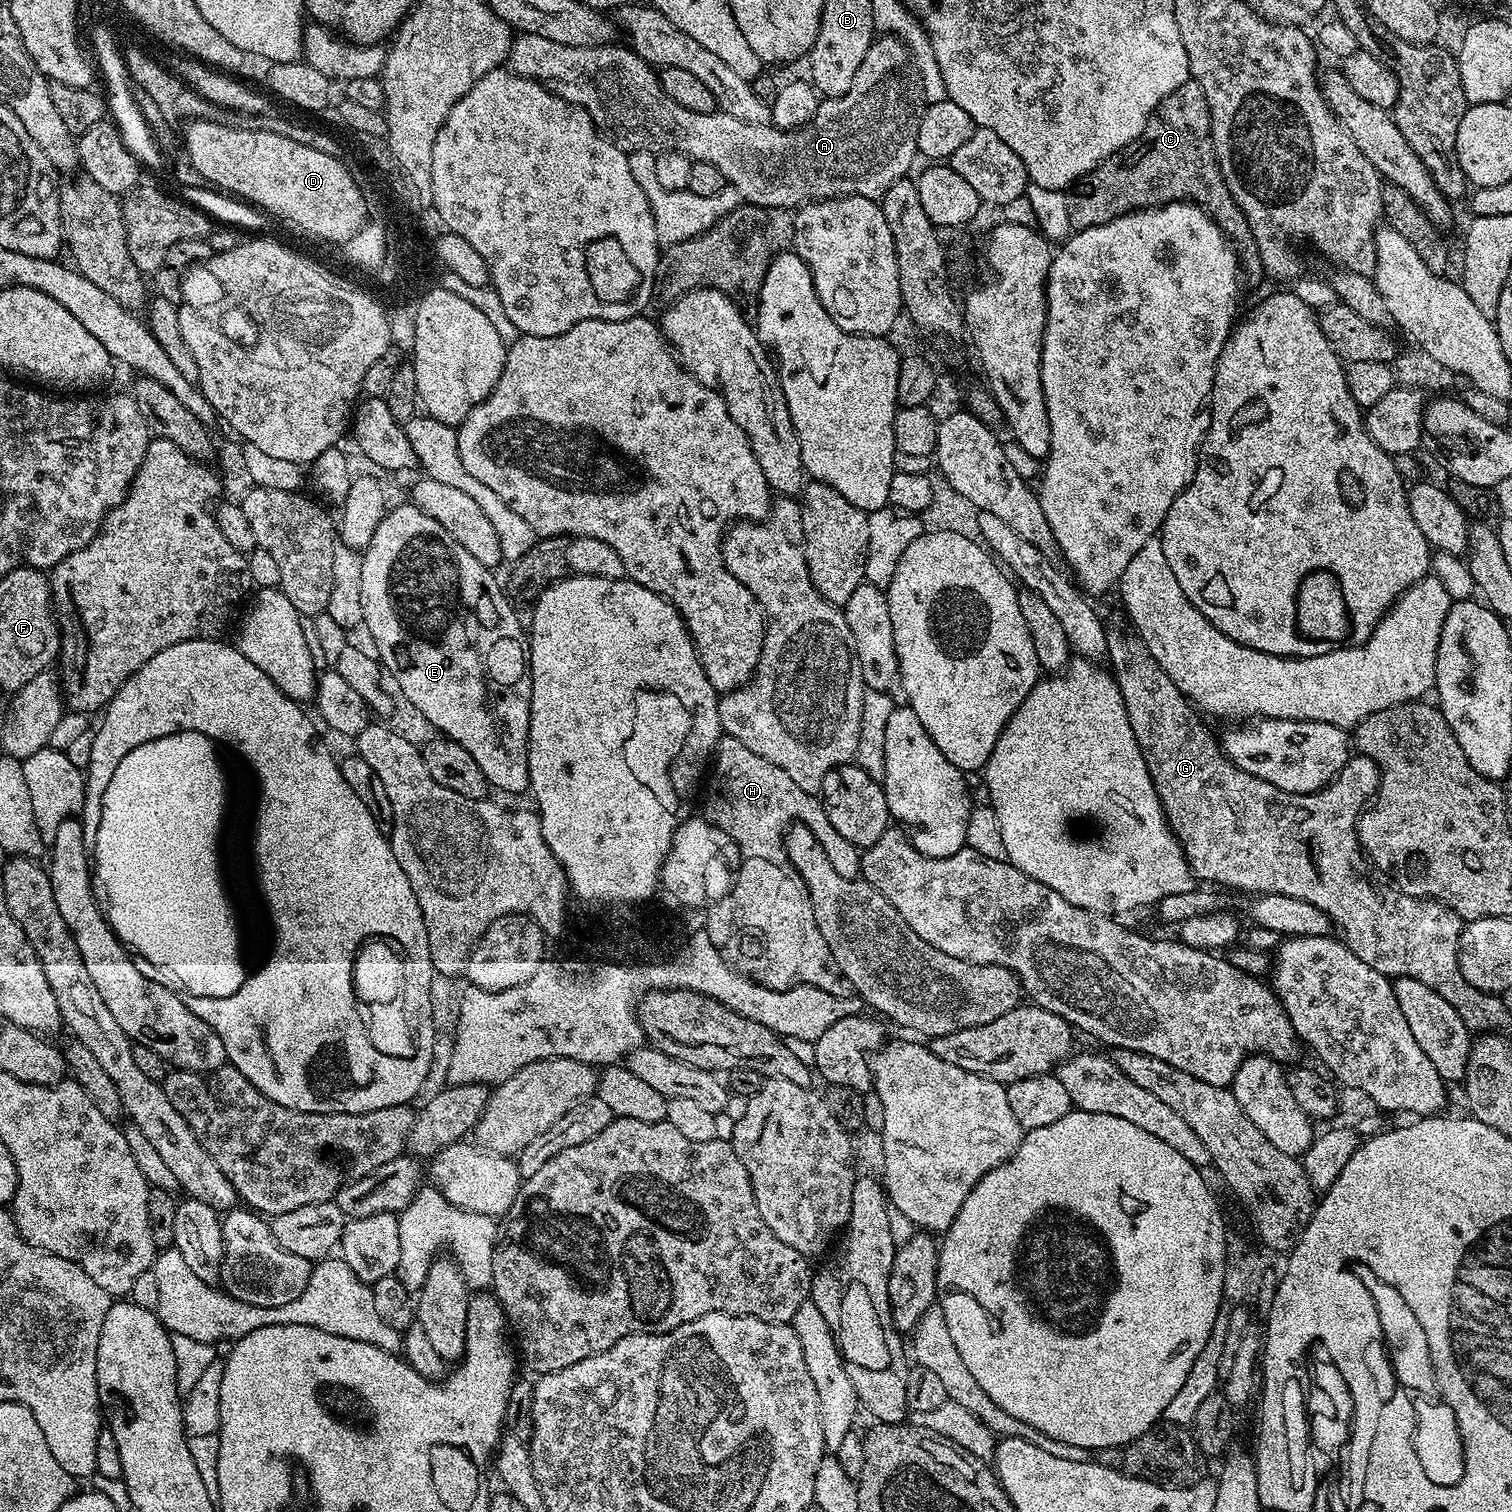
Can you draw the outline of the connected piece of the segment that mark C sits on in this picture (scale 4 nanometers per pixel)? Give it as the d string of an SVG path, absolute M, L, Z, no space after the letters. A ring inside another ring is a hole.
M1189 78L1156 107L1137 140L1107 156L1093 172L1087 172L1072 185L1065 198L1072 230L1102 226L1127 212L1183 200L1205 209L1232 249L1242 254L1245 277L1261 275L1260 251L1246 214L1242 214L1222 178L1216 151L1212 149L1211 130L1206 94L1202 94L1202 86L1196 80Z

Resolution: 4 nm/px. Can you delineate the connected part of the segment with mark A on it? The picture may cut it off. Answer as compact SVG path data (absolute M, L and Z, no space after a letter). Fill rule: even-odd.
M520 34L512 41L512 51L508 53L506 61L507 67L511 71L517 72L522 78L527 80L536 80L546 90L553 92L555 96L560 96L566 102L578 105L582 110L586 110L586 114L590 114L592 123L600 129L601 133L607 134L612 143L616 144L624 152L681 152L686 154L688 159L701 160L702 162L710 162L714 166L718 166L718 170L722 170L722 178L731 187L736 189L740 195L741 201L757 204L763 208L786 208L796 210L801 205L813 203L817 200L837 200L843 196L861 196L862 198L870 198L879 202L886 194L886 190L890 190L896 184L897 180L903 180L909 175L908 171L912 168L912 159L917 159L917 150L912 146L912 140L918 142L918 126L920 125L920 117L918 115L918 107L912 100L908 100L912 95L917 95L918 84L915 79L908 77L908 68L910 72L910 53L908 47L896 36L880 34L875 37L870 46L870 50L866 50L866 58L862 58L862 66L858 66L858 74L854 74L854 82L850 86L850 90L841 96L833 96L831 98L821 99L818 110L812 114L812 119L807 124L800 125L795 130L785 130L778 128L772 124L766 126L750 126L746 122L738 122L738 118L730 118L730 114L722 111L714 111L712 113L699 113L695 110L688 110L684 106L680 106L669 98L660 85L660 77L657 69L653 65L647 64L637 52L633 52L627 46L616 48L615 43L604 45L602 48L583 48L582 46L566 46L562 42L550 42L550 38L542 38L538 34Z

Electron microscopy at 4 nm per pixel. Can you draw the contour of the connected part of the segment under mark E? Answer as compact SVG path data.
M405 502L405 504L400 504L400 505L398 505L398 506L397 506L397 508L392 508L392 507L389 507L389 508L388 508L388 509L387 509L387 511L385 511L385 513L384 513L384 517L383 517L383 518L382 518L382 522L378 522L378 530L374 530L374 538L370 538L370 542L369 542L369 543L368 543L368 547L367 547L367 548L365 548L365 549L363 549L363 552L362 552L362 555L363 555L363 557L364 557L364 561L363 561L363 562L362 562L362 614L363 614L363 615L364 615L364 623L363 623L363 627L364 627L364 628L365 628L365 629L367 629L367 628L368 628L368 632L369 632L369 634L370 634L370 635L372 635L372 644L373 644L373 646L372 646L372 645L371 645L371 647L372 647L372 648L373 648L373 649L374 649L374 652L375 652L375 655L376 655L376 656L377 656L377 657L378 657L378 659L379 659L379 661L380 661L380 663L381 663L381 665L382 665L382 668L383 668L383 671L384 671L384 672L385 672L385 673L387 673L387 675L388 675L388 676L389 676L389 677L390 677L390 680L391 680L391 683L392 683L392 680L393 680L393 682L394 682L394 683L396 683L396 684L397 684L397 686L398 686L398 687L400 687L400 692L401 692L401 694L402 694L402 695L404 695L404 696L405 696L405 698L406 698L406 699L408 699L408 700L409 700L409 702L410 702L410 703L412 703L412 704L413 704L413 706L414 706L414 707L416 707L416 708L417 708L417 710L418 710L418 711L420 711L420 712L421 712L421 714L422 714L422 715L424 715L424 720L425 720L425 722L426 722L426 723L428 723L428 724L433 724L433 726L434 726L434 727L436 727L436 728L437 728L437 730L438 730L438 731L440 731L440 732L437 732L437 733L440 733L440 734L443 734L443 735L444 735L444 736L445 736L445 737L447 737L447 739L449 739L449 740L453 740L453 741L454 741L454 742L458 742L458 746L462 746L462 750L470 750L470 755L472 755L472 756L473 756L473 758L474 758L474 762L475 762L475 763L476 763L476 765L477 765L477 766L479 766L479 767L480 767L480 769L482 769L482 774L486 774L486 778L487 778L487 779L488 779L488 782L489 782L489 785L491 785L491 787L492 787L492 788L493 788L493 789L496 789L496 788L501 788L501 790L502 790L502 791L504 791L504 792L524 792L524 793L527 793L527 792L528 792L528 791L529 791L529 786L528 786L528 731L529 731L529 730L530 730L530 698L531 698L531 697L532 697L532 673L531 673L531 671L530 671L530 640L529 640L529 637L528 637L528 636L527 636L527 635L526 635L526 629L525 629L525 628L523 628L523 627L522 627L522 626L520 626L520 625L519 625L519 624L518 624L518 621L517 621L517 619L516 619L516 617L515 617L515 609L514 609L514 608L513 608L513 601L512 601L512 600L511 600L511 599L509 599L509 598L508 598L508 600L507 600L507 598L506 598L506 597L504 597L504 592L505 592L505 589L504 589L504 588L503 588L503 587L502 587L502 584L501 584L501 588L502 588L502 589L500 589L500 584L499 584L499 582L498 582L498 581L496 581L496 575L497 575L497 573L496 573L496 572L495 572L495 571L493 571L493 569L490 569L490 568L487 568L487 567L486 567L486 566L482 566L482 562L478 562L478 558L473 558L473 557L472 557L472 556L471 556L471 554L466 554L466 550L462 550L462 546L461 546L461 545L460 545L460 544L459 544L459 543L458 543L458 542L454 542L454 538L450 538L450 534L446 534L446 530L442 530L442 526L438 526L438 522L434 522L434 518L430 518L430 514L426 514L426 513L425 513L425 512L423 512L423 511L422 511L422 510L418 510L418 509L417 509L417 508L416 508L416 506L415 506L415 504L413 504L413 503L411 503L411 502Z

